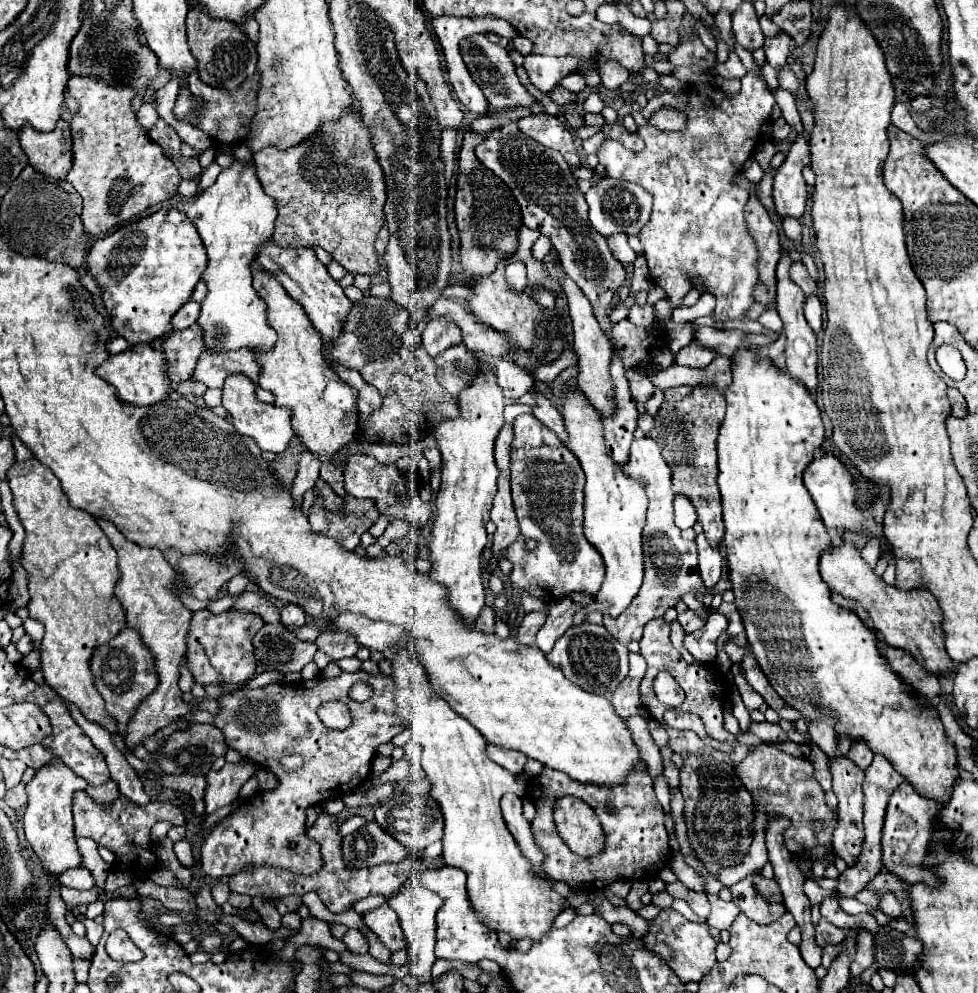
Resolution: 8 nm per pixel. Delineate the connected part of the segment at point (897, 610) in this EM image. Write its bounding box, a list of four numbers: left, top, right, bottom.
[819,543,953,677]

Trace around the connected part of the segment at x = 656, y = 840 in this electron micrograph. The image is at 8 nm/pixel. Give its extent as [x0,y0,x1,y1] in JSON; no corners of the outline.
[529,759,669,889]

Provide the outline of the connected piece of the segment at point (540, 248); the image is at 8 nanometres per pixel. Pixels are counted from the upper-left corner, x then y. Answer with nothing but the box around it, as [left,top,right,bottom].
[533,237,553,261]

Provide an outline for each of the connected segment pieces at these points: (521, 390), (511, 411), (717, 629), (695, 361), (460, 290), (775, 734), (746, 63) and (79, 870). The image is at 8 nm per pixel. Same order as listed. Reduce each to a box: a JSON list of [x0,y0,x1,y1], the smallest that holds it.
[[497,359,535,399],[505,405,531,425],[683,611,727,663],[675,341,715,369],[441,285,472,300],[749,721,787,743],[735,39,755,71],[59,867,93,891]]

